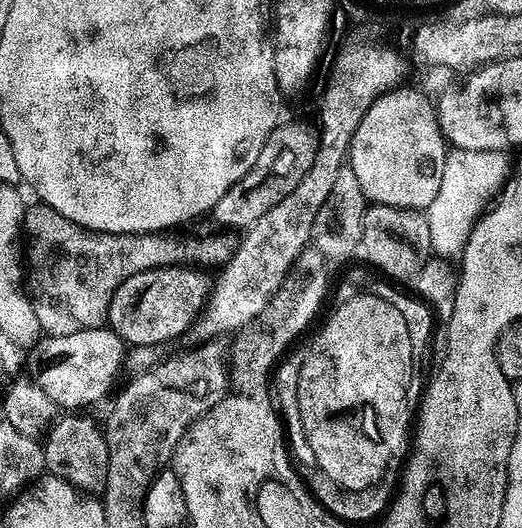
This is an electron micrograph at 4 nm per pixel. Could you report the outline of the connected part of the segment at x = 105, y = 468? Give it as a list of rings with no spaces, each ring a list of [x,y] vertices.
[[[67,412],[64,415],[64,418],[56,417],[50,423],[41,442],[46,473],[63,478],[85,494],[102,495],[109,476],[109,448],[106,433],[101,429],[100,423],[98,426],[93,419],[82,418],[82,413]]]

